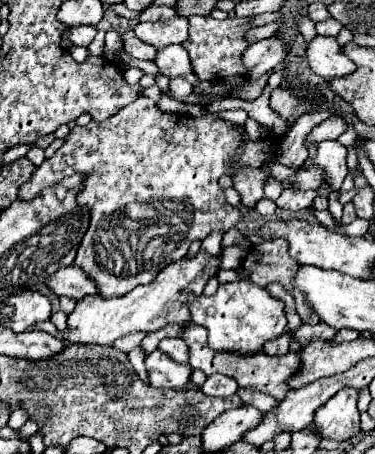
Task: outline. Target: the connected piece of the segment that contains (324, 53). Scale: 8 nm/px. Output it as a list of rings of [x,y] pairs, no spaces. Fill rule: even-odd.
[[[316,36],[308,44],[308,62],[310,68],[326,80],[342,78],[356,70],[356,64],[348,60],[348,56],[338,46],[336,38],[330,36]]]

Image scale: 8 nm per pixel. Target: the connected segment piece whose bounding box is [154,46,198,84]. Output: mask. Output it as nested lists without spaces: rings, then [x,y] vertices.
[[[166,46],[158,50],[154,64],[160,68],[164,76],[184,76],[186,80],[190,80],[190,84],[198,82],[198,78],[190,72],[190,58],[182,46]]]

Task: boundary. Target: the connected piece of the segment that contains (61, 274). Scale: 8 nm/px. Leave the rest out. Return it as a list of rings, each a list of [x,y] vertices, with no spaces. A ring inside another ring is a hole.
[[[66,266],[46,278],[46,286],[56,296],[68,296],[72,300],[82,300],[84,296],[96,296],[98,288],[94,280],[78,266]]]

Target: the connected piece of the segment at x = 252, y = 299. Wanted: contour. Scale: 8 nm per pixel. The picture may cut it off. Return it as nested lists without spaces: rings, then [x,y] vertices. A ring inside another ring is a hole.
[[[236,280],[224,284],[210,296],[190,296],[188,310],[194,324],[208,330],[208,344],[218,352],[230,352],[238,356],[252,356],[262,350],[268,340],[276,340],[286,330],[286,316],[282,300],[274,298],[266,288],[252,284],[250,280]]]

